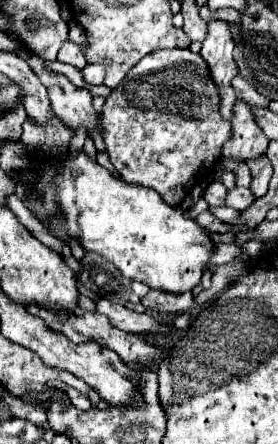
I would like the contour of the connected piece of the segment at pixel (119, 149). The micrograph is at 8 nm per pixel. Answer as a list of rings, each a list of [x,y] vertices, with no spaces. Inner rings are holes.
[[[157,50],[157,52],[147,54],[139,64],[135,64],[135,68],[131,68],[131,74],[127,74],[127,78],[123,78],[123,82],[115,90],[111,90],[111,94],[105,100],[103,112],[101,112],[101,132],[105,134],[103,140],[105,140],[105,146],[107,146],[107,156],[109,156],[111,164],[115,166],[115,170],[119,172],[119,176],[125,182],[141,184],[141,186],[147,186],[147,188],[157,190],[161,194],[161,198],[169,206],[179,206],[185,200],[185,196],[189,194],[189,188],[193,184],[197,184],[199,180],[207,178],[207,174],[213,172],[217,160],[221,158],[223,144],[231,138],[231,122],[227,122],[227,120],[223,120],[219,116],[219,94],[217,94],[217,86],[209,78],[209,70],[203,68],[203,64],[199,66],[199,62],[193,60],[193,54],[191,56],[189,54],[191,54],[189,50]]]

